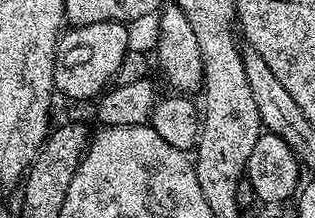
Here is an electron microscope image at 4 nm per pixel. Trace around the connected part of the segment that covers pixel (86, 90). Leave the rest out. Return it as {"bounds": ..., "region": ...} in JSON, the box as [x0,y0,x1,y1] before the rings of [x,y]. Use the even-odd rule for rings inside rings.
{"bounds":[53,21,128,101],"region":[[[104,21],[90,25],[78,25],[60,34],[55,55],[53,88],[58,94],[70,97],[73,101],[96,98],[105,92],[107,86],[116,78],[123,59],[128,55],[128,24],[119,21]]]}

